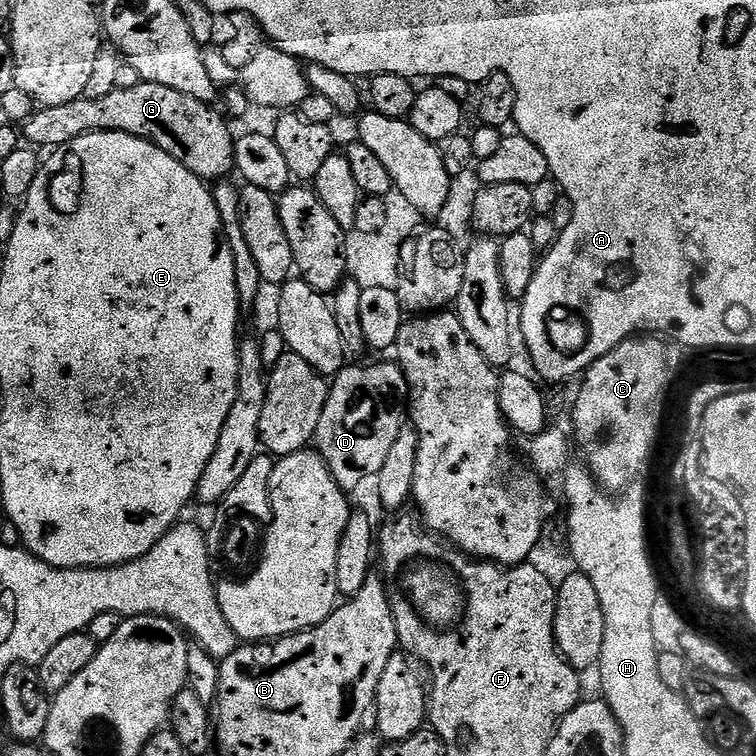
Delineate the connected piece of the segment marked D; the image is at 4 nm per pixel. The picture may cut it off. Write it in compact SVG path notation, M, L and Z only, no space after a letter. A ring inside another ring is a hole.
M396 362L346 366L331 381L314 448L345 493L352 493L358 482L382 470L390 446L398 442L398 434L406 427L405 401L409 396L408 379Z

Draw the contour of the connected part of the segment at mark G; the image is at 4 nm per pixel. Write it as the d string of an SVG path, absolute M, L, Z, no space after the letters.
M141 82L129 88L117 86L110 94L106 94L97 100L81 98L65 104L50 104L40 106L22 124L22 136L29 145L52 144L59 146L68 144L74 138L78 138L87 132L111 130L114 132L126 132L131 136L140 136L144 140L150 140L162 150L166 150L182 166L186 166L193 174L199 176L205 182L219 182L229 175L236 167L236 140L228 129L229 121L223 115L212 109L213 105L206 100L199 100L182 90L176 90L165 84Z

